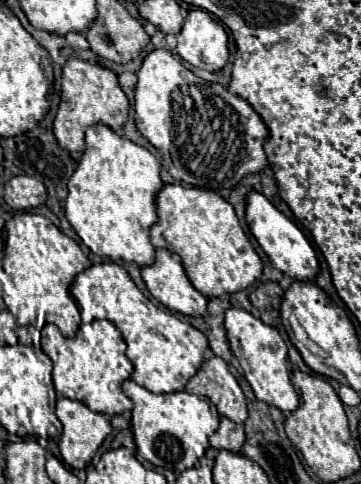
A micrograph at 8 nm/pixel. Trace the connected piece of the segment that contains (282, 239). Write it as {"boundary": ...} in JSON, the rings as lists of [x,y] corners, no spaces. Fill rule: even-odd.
{"boundary":[[[251,192],[247,198],[247,224],[251,228],[251,234],[255,236],[255,240],[259,242],[259,246],[263,248],[263,252],[269,256],[271,264],[281,270],[283,274],[287,274],[293,280],[299,282],[313,282],[313,278],[319,272],[319,260],[317,254],[313,250],[313,246],[309,244],[309,240],[305,238],[305,234],[285,216],[281,214],[261,192]]]}

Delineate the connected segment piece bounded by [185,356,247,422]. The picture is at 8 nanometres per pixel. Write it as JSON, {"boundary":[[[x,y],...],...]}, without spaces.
{"boundary":[[[213,356],[211,360],[203,362],[199,372],[185,386],[185,392],[209,398],[217,412],[233,422],[247,420],[247,400],[223,358]]]}

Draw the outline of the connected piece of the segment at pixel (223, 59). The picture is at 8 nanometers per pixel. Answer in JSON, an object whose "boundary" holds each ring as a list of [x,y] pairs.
{"boundary":[[[191,10],[177,36],[177,52],[193,68],[221,70],[229,60],[227,32],[205,10]]]}

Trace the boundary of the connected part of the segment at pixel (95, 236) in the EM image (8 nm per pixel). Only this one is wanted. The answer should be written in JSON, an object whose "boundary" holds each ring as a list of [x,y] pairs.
{"boundary":[[[95,124],[85,132],[87,148],[79,160],[77,170],[69,178],[69,196],[65,202],[65,216],[69,224],[75,228],[83,244],[97,256],[105,256],[111,260],[135,262],[139,266],[149,266],[155,260],[155,248],[149,240],[149,230],[157,222],[155,198],[163,188],[161,182],[161,164],[159,160],[145,148],[133,144],[125,136],[117,136],[105,124]]]}

